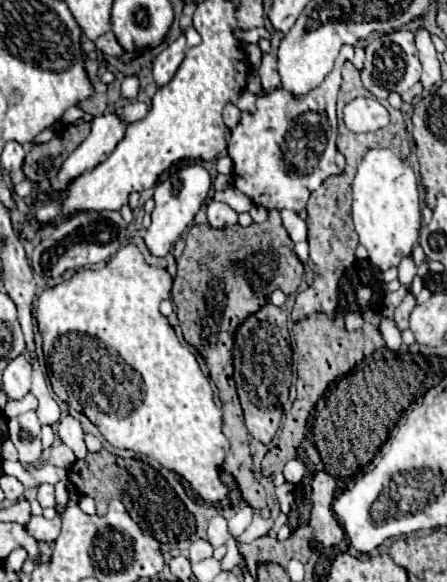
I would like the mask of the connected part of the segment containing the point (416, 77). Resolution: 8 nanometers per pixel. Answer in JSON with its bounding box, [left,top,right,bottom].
[360,30,422,100]

